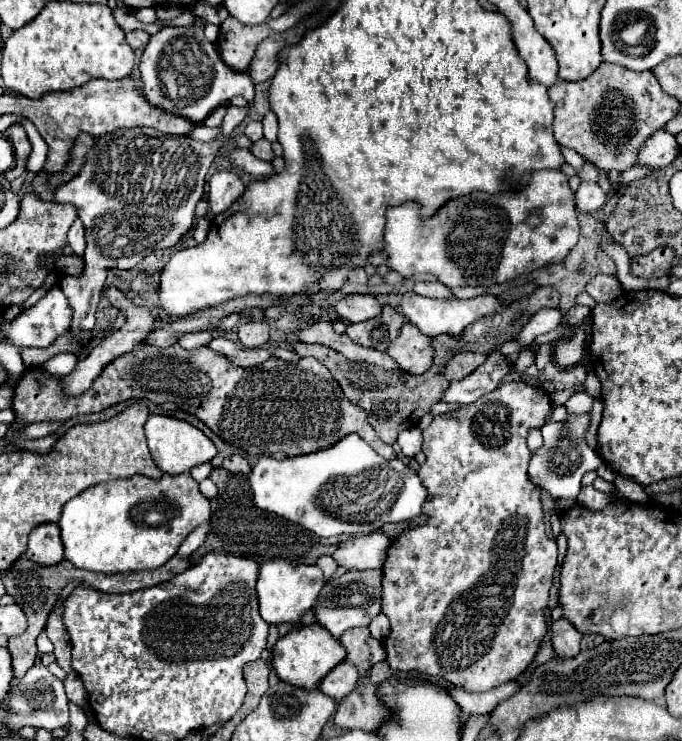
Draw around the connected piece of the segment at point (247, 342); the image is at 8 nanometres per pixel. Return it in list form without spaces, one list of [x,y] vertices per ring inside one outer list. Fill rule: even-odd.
[[[265,321],[243,323],[237,331],[243,347],[263,347],[269,341],[269,325]]]

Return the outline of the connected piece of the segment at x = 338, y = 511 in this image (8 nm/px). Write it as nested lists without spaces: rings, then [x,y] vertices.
[[[357,433],[343,437],[331,449],[315,451],[309,455],[299,455],[291,459],[277,461],[273,457],[261,457],[249,475],[253,503],[269,513],[275,513],[291,523],[299,523],[307,531],[315,533],[317,537],[349,537],[349,535],[367,535],[383,527],[383,523],[397,523],[407,521],[421,515],[423,501],[427,491],[419,481],[419,475],[403,465],[399,459],[387,461],[379,457]]]

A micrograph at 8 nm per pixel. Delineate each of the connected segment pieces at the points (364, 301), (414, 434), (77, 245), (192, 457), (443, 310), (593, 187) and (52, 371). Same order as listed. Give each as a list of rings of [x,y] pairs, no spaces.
[[[347,295],[335,303],[333,309],[339,311],[339,315],[349,323],[361,323],[381,315],[381,303],[373,295]]]
[[[413,427],[413,429],[407,429],[403,433],[399,433],[399,447],[403,451],[405,457],[415,457],[419,451],[421,451],[421,429],[419,427]]]
[[[77,219],[73,223],[73,227],[69,229],[69,247],[73,249],[75,255],[83,255],[85,251],[85,231],[83,231],[83,223]]]
[[[149,415],[147,423],[145,423],[145,435],[147,435],[149,451],[153,455],[155,465],[163,473],[169,473],[169,475],[185,473],[185,471],[193,469],[195,465],[211,461],[217,455],[215,445],[197,427],[193,427],[181,419],[173,419],[173,417],[165,417],[165,415]]]
[[[405,293],[403,295],[403,301],[401,301],[401,309],[403,309],[403,315],[419,327],[419,331],[427,337],[437,337],[441,333],[447,333],[447,335],[459,335],[469,323],[477,321],[479,317],[483,315],[491,315],[491,313],[497,313],[499,309],[503,309],[505,305],[497,299],[497,297],[491,297],[491,295],[479,295],[479,297],[473,297],[473,299],[467,299],[467,301],[461,301],[461,299],[451,299],[451,301],[443,301],[443,299],[427,299],[427,297],[421,297],[417,293]]]
[[[583,181],[579,185],[575,197],[577,197],[577,211],[581,213],[593,213],[599,207],[603,207],[607,201],[603,189],[597,183],[589,183],[589,181]]]
[[[57,353],[49,361],[45,361],[41,365],[41,369],[49,377],[63,377],[63,375],[71,373],[71,367],[75,367],[75,365],[77,365],[77,357],[73,353]]]

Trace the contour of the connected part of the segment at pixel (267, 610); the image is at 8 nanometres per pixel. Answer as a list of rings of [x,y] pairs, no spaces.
[[[265,561],[259,569],[257,581],[261,617],[269,625],[291,623],[293,627],[299,627],[301,617],[309,609],[313,609],[323,583],[325,583],[323,571],[317,565],[291,565],[287,561]]]

